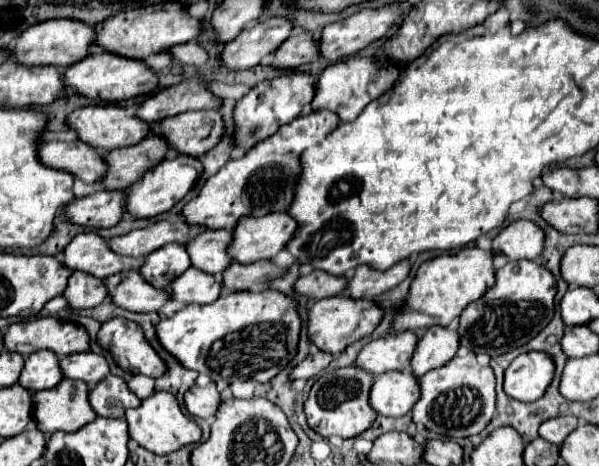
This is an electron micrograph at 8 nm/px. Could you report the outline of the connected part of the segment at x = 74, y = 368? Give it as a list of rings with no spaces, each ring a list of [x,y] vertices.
[[[91,351],[65,355],[59,359],[59,367],[63,371],[63,379],[85,381],[89,387],[93,387],[95,383],[109,375],[109,365],[105,357]]]

